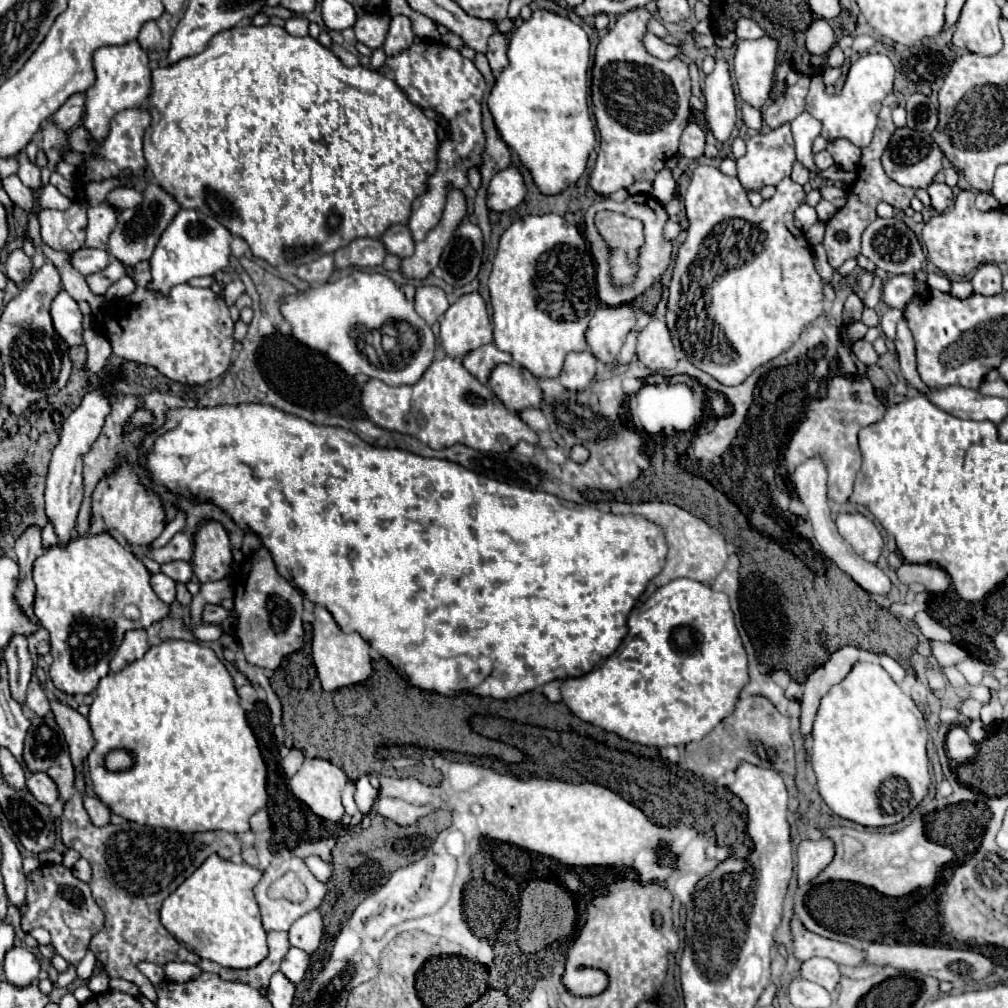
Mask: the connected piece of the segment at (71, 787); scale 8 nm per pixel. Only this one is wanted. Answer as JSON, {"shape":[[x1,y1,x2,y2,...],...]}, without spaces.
{"shape":[[47,714,45,718,31,716,31,730,27,732,25,748,23,748,23,766,31,774,45,772,47,776,51,776,51,780,57,784,61,804,65,804,65,802,69,802,73,798,73,794,75,794,75,766,71,762,69,748,67,748,67,742,63,738,63,732,57,726,53,714]]}

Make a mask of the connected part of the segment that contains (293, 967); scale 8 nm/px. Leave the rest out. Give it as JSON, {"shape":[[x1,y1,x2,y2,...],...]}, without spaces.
{"shape":[[289,948,289,952,285,954,285,958,281,962,281,972,293,984,299,984,307,972,307,966,309,966,309,954,303,952,301,948]]}

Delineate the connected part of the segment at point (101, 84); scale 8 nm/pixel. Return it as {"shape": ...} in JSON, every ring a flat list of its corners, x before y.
{"shape":[[137,40,121,46,103,46,93,54,93,66,97,82,85,92,85,120,83,126,91,132,95,142,103,140,109,132,109,120,121,110,139,108,151,90,151,66,147,52,139,46]]}

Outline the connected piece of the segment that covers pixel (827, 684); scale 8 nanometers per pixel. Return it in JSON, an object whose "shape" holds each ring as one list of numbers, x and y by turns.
{"shape":[[843,646,837,652,829,654,829,658,821,666,817,666,807,674,807,680,803,684,803,700,801,700,801,732,805,734,807,740,811,734,811,726,813,726,821,696,827,694,833,684,843,680,843,676,847,676,847,672,851,670,851,664,859,660,875,662,877,658,875,654,865,652,857,646]]}

